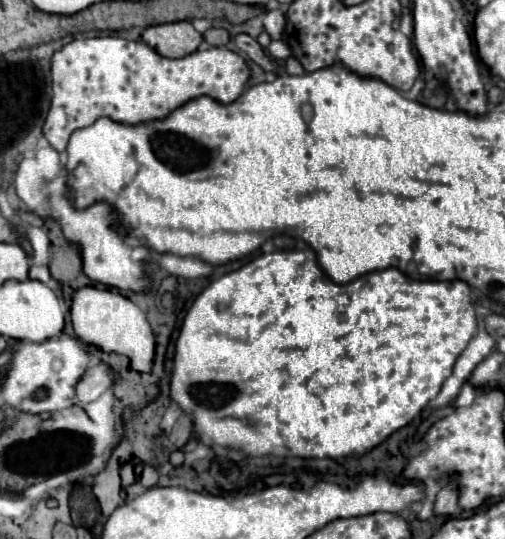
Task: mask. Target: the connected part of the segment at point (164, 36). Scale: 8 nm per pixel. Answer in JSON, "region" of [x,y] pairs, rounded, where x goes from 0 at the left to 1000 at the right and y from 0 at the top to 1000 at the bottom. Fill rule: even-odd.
{"region":[[[376,39],[293,50],[281,61],[281,72],[325,106],[368,106],[404,80],[404,69],[380,50]]]}

